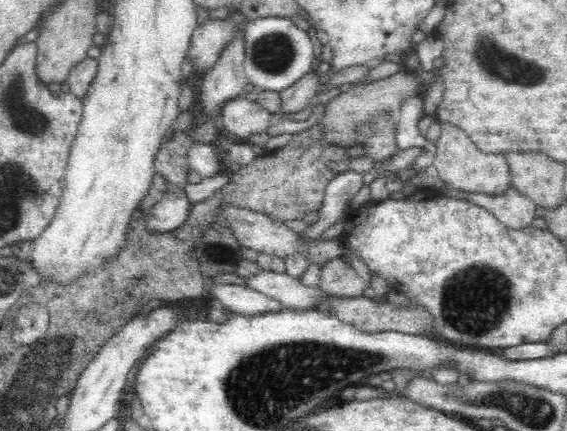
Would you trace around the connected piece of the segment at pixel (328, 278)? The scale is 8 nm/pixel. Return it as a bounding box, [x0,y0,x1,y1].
[317,257,367,298]

